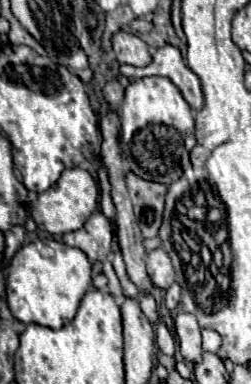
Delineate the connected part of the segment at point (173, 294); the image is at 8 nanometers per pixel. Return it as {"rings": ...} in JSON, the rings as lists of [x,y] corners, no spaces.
{"rings":[[[173,283],[173,285],[167,289],[167,293],[165,293],[165,305],[167,305],[169,311],[177,309],[177,305],[179,305],[179,295],[181,295],[181,289],[179,289],[177,283]]]}

